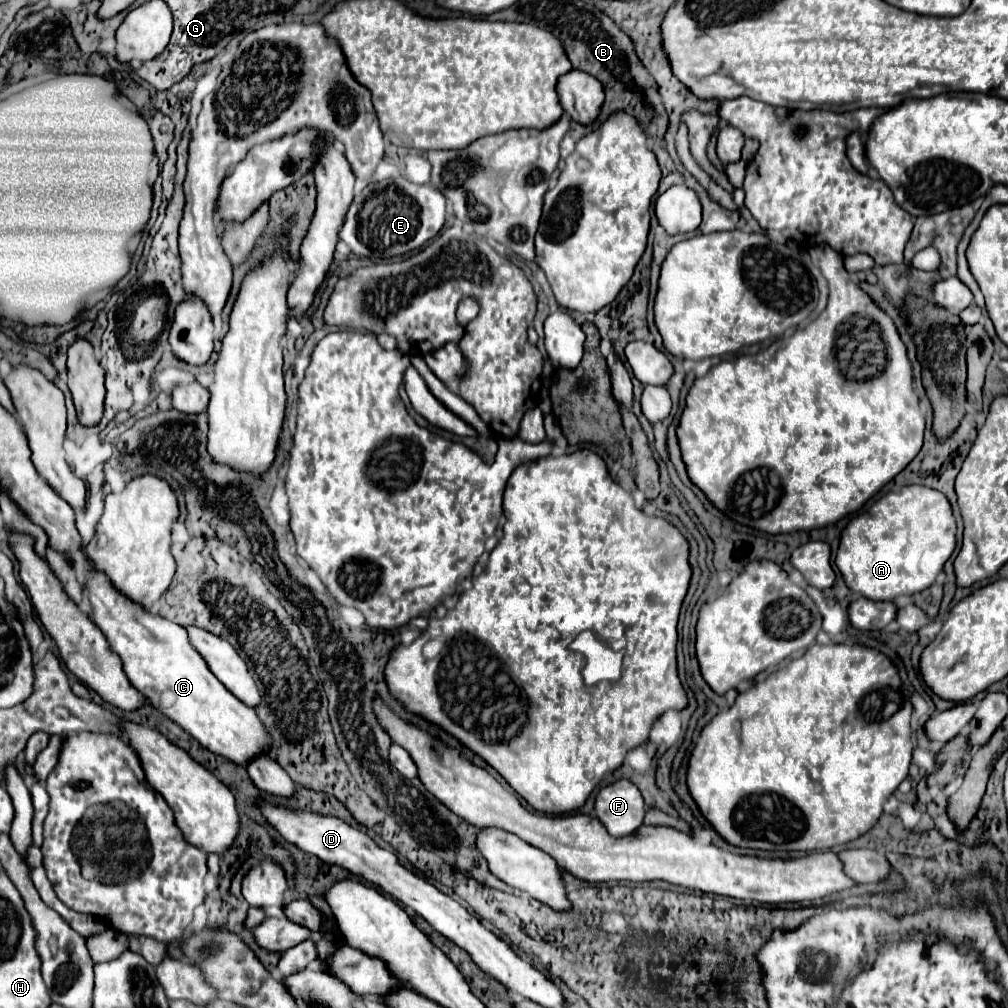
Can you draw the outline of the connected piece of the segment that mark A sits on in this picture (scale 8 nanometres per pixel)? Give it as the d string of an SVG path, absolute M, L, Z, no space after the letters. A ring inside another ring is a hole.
M904 486L896 492L888 492L876 500L860 516L852 518L840 536L840 548L836 554L836 566L844 576L846 586L852 592L862 594L868 600L890 602L896 596L912 596L934 584L936 576L942 572L944 562L956 548L956 520L948 498L926 486Z

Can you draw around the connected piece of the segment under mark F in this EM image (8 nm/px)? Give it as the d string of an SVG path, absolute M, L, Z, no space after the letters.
M626 778L604 786L596 794L594 814L612 836L632 834L636 828L642 826L644 812L646 810L640 790Z

